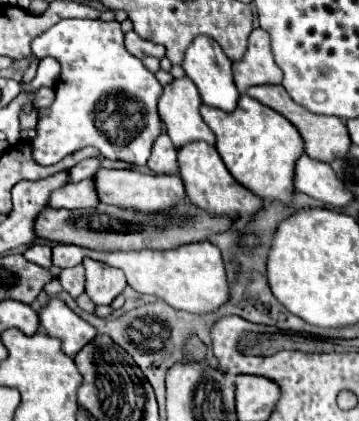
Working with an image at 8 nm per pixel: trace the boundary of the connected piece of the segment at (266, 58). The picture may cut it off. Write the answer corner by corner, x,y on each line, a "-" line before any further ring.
256,28
248,38
248,50
240,62
232,64
234,84
244,94
250,86
280,84
282,72
274,62
270,50
270,36
262,28

